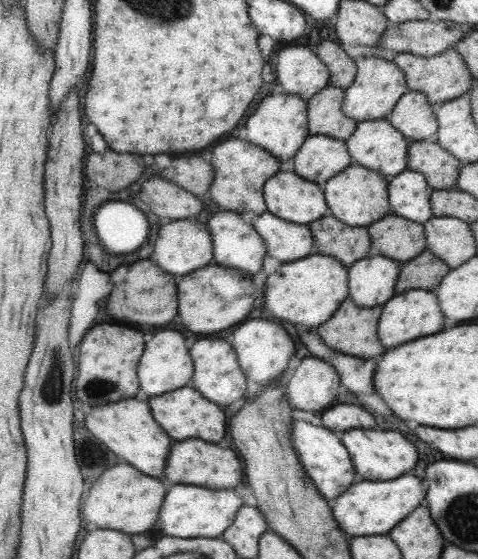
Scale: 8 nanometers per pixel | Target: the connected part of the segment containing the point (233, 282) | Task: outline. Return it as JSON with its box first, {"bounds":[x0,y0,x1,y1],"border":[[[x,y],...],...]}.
{"bounds":[177,263,255,333],"border":[[[209,263],[179,279],[177,315],[181,317],[183,327],[193,333],[213,333],[243,321],[253,309],[253,301],[255,301],[251,281],[253,277],[249,273],[215,263]]]}

